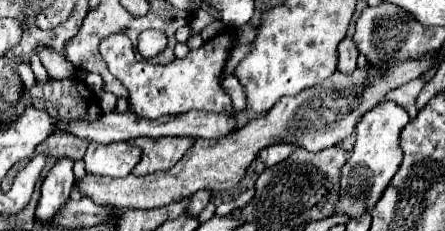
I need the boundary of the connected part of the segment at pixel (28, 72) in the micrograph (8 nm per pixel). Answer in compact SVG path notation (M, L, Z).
M22 59L22 63L18 65L16 71L18 71L24 87L34 87L34 85L36 85L36 77L34 77L34 73L32 73L32 69L30 69L30 61L28 61L28 59Z

